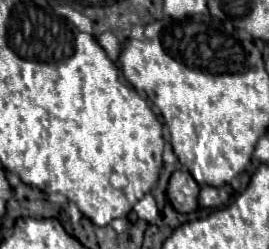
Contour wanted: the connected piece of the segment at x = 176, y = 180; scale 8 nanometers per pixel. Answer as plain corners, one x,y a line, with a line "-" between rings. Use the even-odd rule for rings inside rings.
178,169
172,173
168,183
168,199
178,213
190,213
198,205
198,183
186,169

